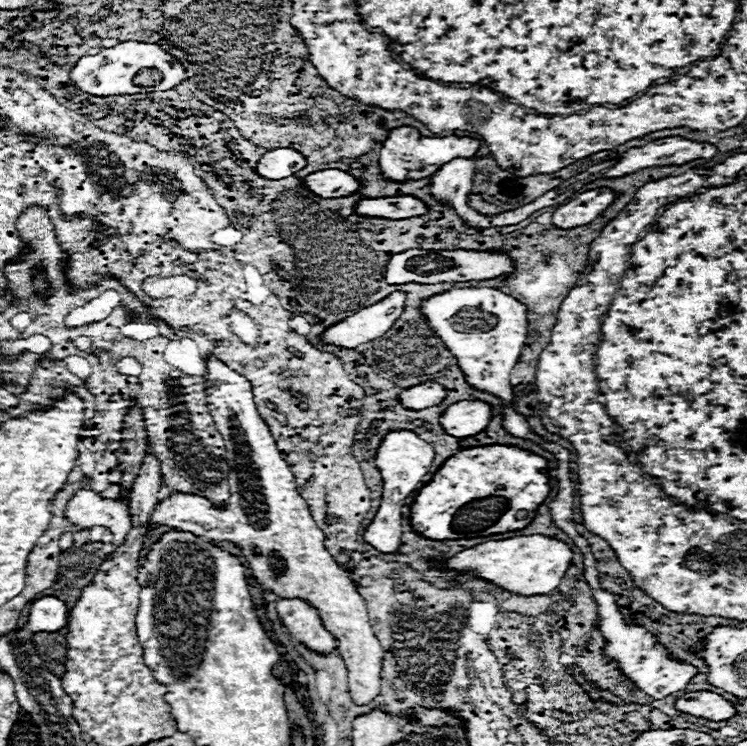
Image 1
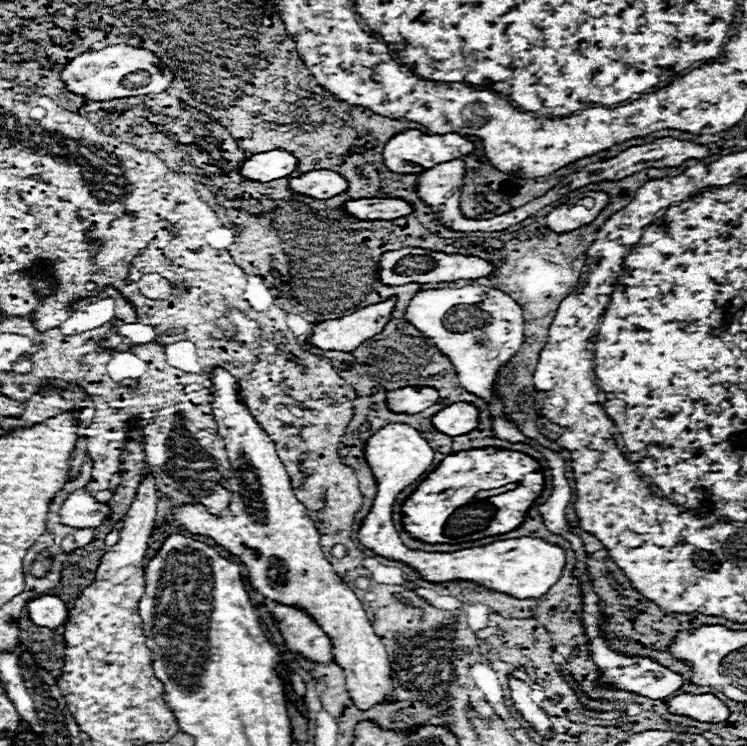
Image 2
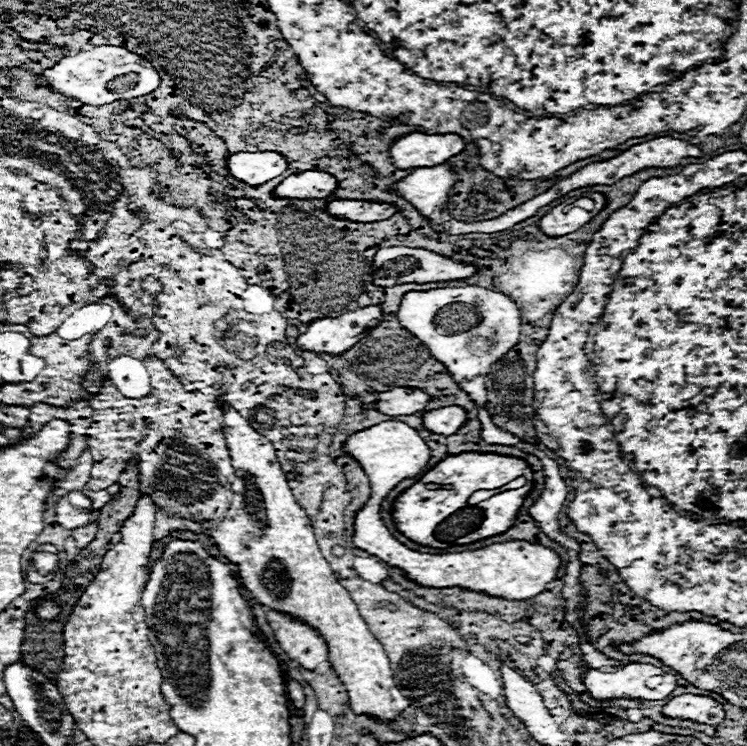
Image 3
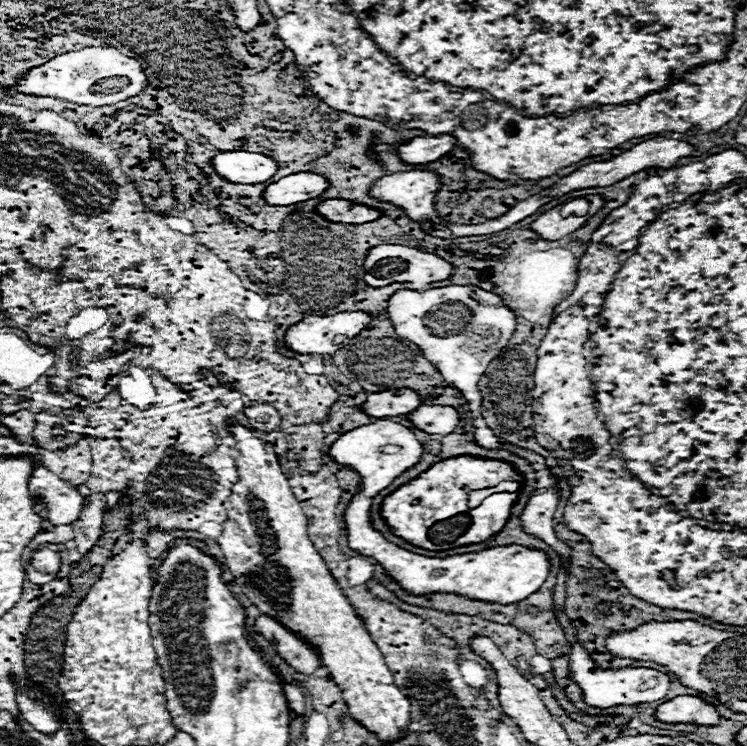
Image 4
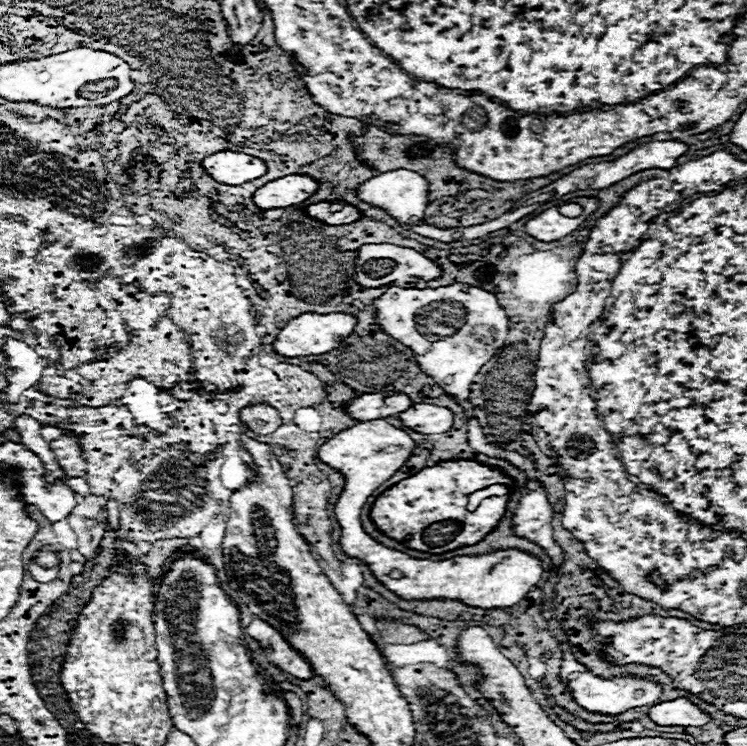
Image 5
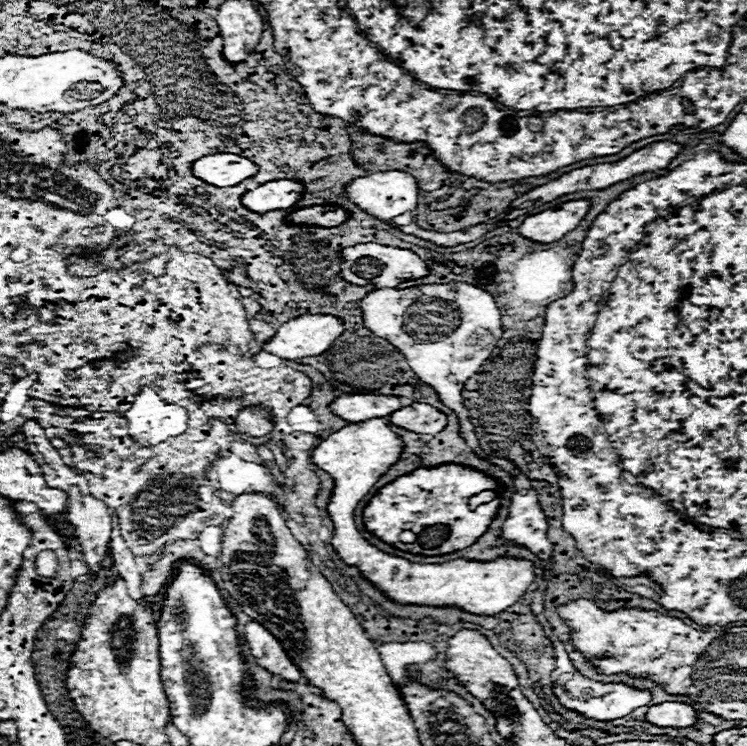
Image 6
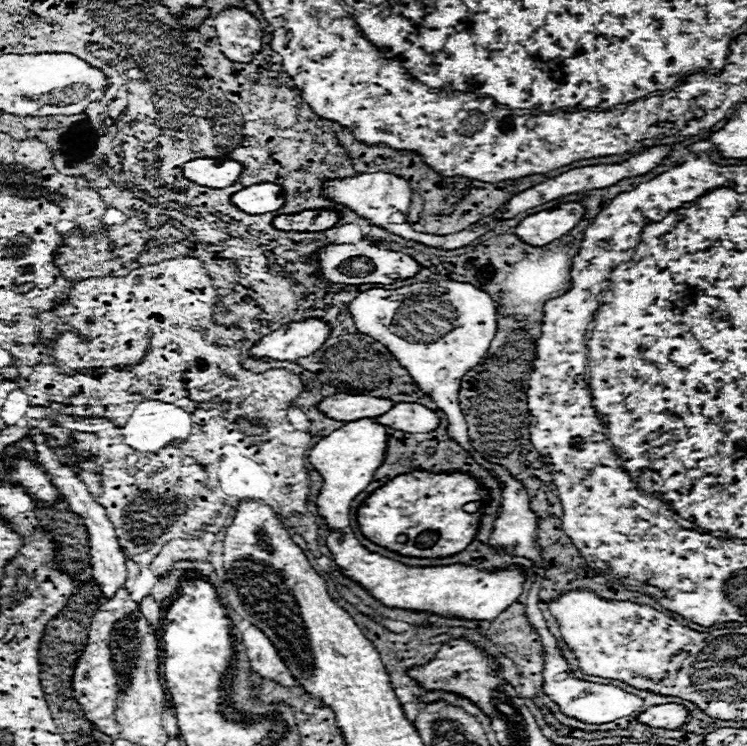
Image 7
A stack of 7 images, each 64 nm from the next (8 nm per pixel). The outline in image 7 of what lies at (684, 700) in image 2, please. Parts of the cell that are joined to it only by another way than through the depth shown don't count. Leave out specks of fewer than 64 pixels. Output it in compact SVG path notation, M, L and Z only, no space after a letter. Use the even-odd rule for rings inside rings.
M658 704L650 706L646 712L642 712L636 720L640 724L652 726L652 728L664 728L664 730L676 730L680 728L688 718L688 710L678 704Z

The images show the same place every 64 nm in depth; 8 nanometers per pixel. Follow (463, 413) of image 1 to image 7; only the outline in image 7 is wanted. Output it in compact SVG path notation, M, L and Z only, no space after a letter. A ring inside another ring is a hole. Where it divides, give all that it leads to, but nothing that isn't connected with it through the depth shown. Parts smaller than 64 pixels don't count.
M394 404L388 412L376 416L374 420L386 428L410 434L432 432L440 424L438 414L430 408L424 408L422 404Z

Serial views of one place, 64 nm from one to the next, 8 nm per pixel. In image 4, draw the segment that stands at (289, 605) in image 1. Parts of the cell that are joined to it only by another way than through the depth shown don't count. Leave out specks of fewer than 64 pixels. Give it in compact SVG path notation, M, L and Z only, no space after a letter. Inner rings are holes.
M260 616L254 622L254 630L258 634L262 634L264 638L274 642L276 652L288 662L288 666L292 666L296 672L300 674L314 674L320 666L318 654L306 646L298 636L290 634L284 626L276 624L276 620L268 618L268 616Z

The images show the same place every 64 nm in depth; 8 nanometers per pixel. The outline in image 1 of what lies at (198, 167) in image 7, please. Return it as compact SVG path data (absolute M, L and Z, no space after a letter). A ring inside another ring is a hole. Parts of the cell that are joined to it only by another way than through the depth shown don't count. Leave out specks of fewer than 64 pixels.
M274 148L268 150L260 160L256 162L256 174L266 180L280 180L286 176L296 174L306 166L306 160L300 158L300 152L290 148Z

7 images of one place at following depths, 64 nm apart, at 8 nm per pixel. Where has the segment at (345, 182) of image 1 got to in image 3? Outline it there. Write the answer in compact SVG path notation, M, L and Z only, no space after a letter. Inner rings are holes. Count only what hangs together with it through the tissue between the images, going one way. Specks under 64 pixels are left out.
M306 170L300 174L290 174L284 178L276 188L276 198L298 198L298 200L310 200L310 198L326 198L336 190L338 182L328 172L318 170Z

